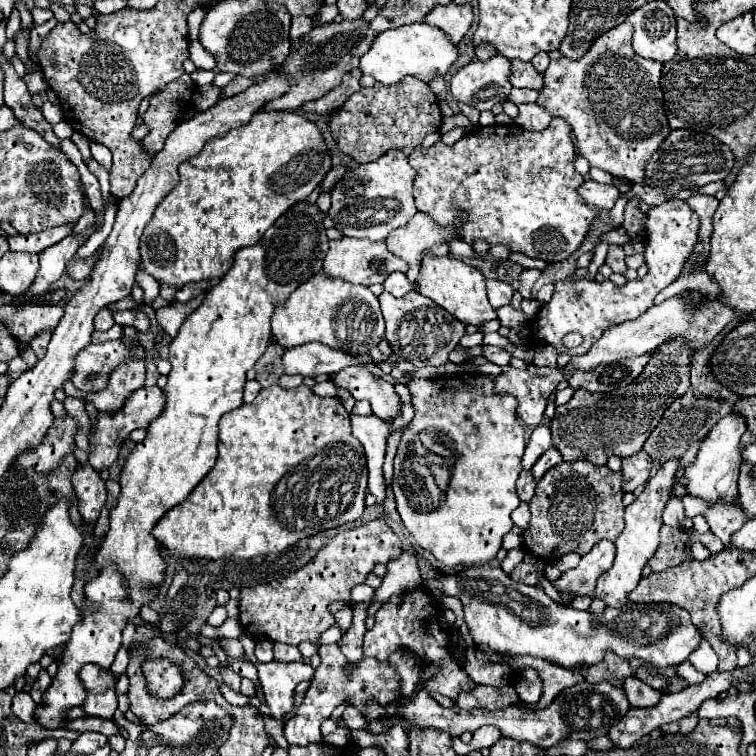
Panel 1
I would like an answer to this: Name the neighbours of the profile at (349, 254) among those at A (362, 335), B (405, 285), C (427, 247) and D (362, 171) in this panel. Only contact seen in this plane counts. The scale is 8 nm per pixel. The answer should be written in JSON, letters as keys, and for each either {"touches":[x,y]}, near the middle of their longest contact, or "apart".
{"A":{"touches":[344,279]},"B":{"touches":[392,273]},"C":{"touches":[397,255]},"D":{"touches":[364,238]}}

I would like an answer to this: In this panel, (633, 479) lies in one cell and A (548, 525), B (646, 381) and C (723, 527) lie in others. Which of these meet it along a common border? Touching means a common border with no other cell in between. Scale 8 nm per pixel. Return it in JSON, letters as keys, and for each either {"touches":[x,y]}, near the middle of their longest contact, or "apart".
{"A":{"touches":[621,482]},"B":{"touches":[631,455]},"C":"apart"}

